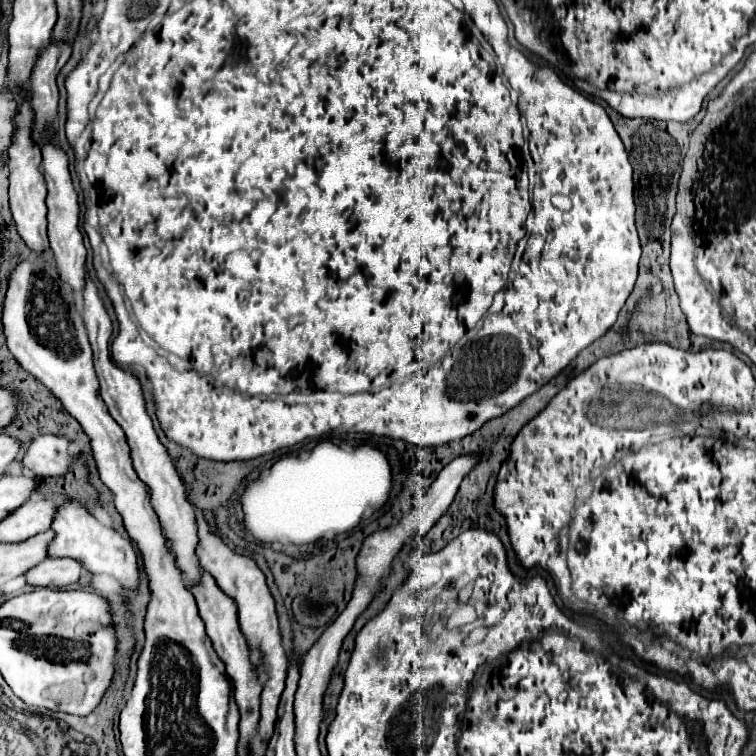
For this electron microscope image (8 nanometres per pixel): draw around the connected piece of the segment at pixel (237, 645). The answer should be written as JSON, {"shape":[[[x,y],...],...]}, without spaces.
{"shape":[[[202,567],[200,569],[200,577],[196,581],[196,585],[186,585],[188,591],[194,595],[200,617],[206,623],[206,633],[214,643],[214,649],[218,653],[218,657],[224,661],[226,665],[226,673],[236,689],[236,703],[240,705],[240,741],[238,741],[238,749],[244,749],[244,741],[248,741],[248,737],[252,737],[252,733],[256,733],[258,727],[258,719],[260,719],[260,693],[262,693],[262,685],[258,683],[258,677],[254,673],[254,667],[250,663],[250,649],[248,649],[248,641],[240,629],[238,623],[238,609],[232,601],[232,597],[228,597],[224,591],[220,591],[218,583],[214,581],[214,577],[210,573],[206,573]]]}

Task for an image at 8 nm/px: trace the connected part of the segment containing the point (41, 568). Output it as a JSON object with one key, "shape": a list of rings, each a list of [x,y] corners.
{"shape":[[[50,557],[48,561],[42,561],[40,565],[36,565],[36,569],[26,573],[26,579],[30,585],[36,585],[36,587],[60,589],[72,583],[78,583],[82,569],[84,569],[82,563],[76,559],[52,559]]]}

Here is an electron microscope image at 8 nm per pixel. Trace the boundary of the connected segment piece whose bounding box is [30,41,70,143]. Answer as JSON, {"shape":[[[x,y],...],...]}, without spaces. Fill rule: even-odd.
{"shape":[[[50,41],[50,47],[38,57],[36,69],[32,71],[30,87],[32,87],[32,107],[36,113],[36,125],[34,137],[40,143],[40,129],[44,129],[44,121],[52,121],[56,117],[58,107],[58,87],[56,77],[58,71],[64,67],[64,63],[70,59],[70,47],[68,45],[56,45]]]}

